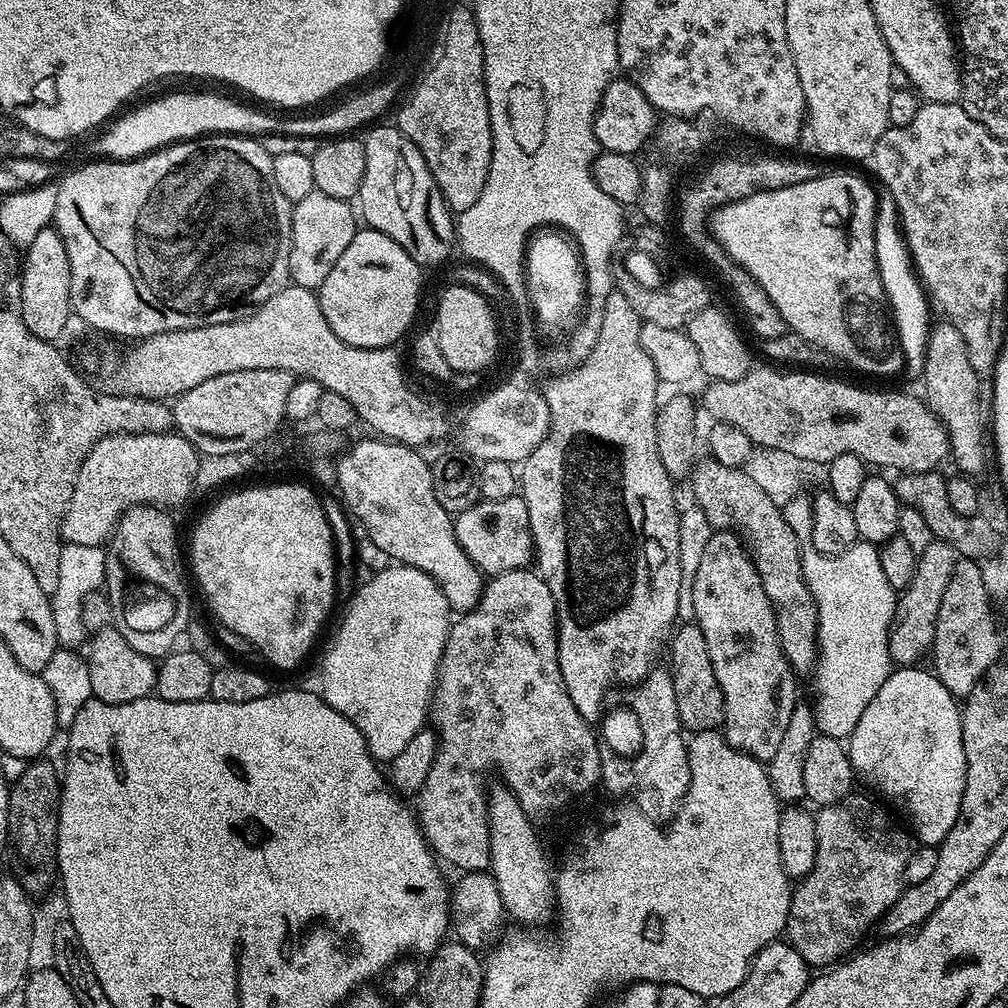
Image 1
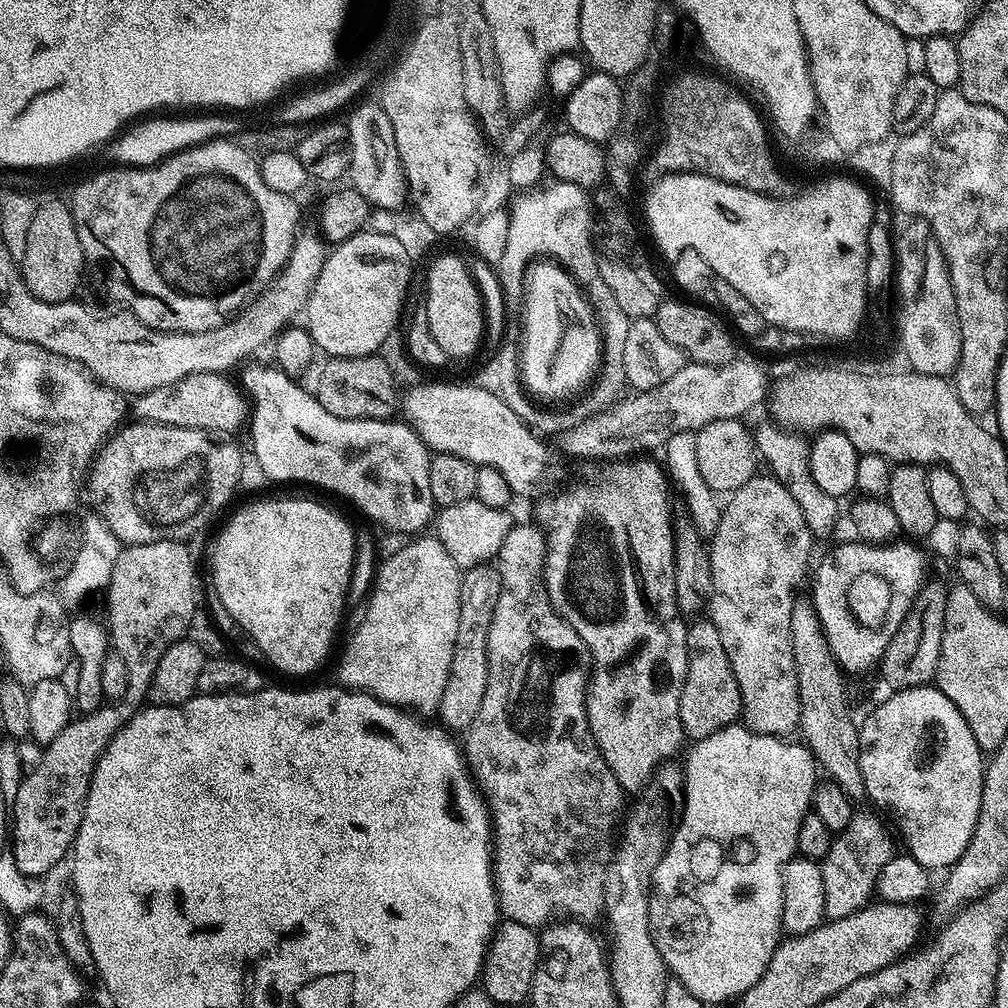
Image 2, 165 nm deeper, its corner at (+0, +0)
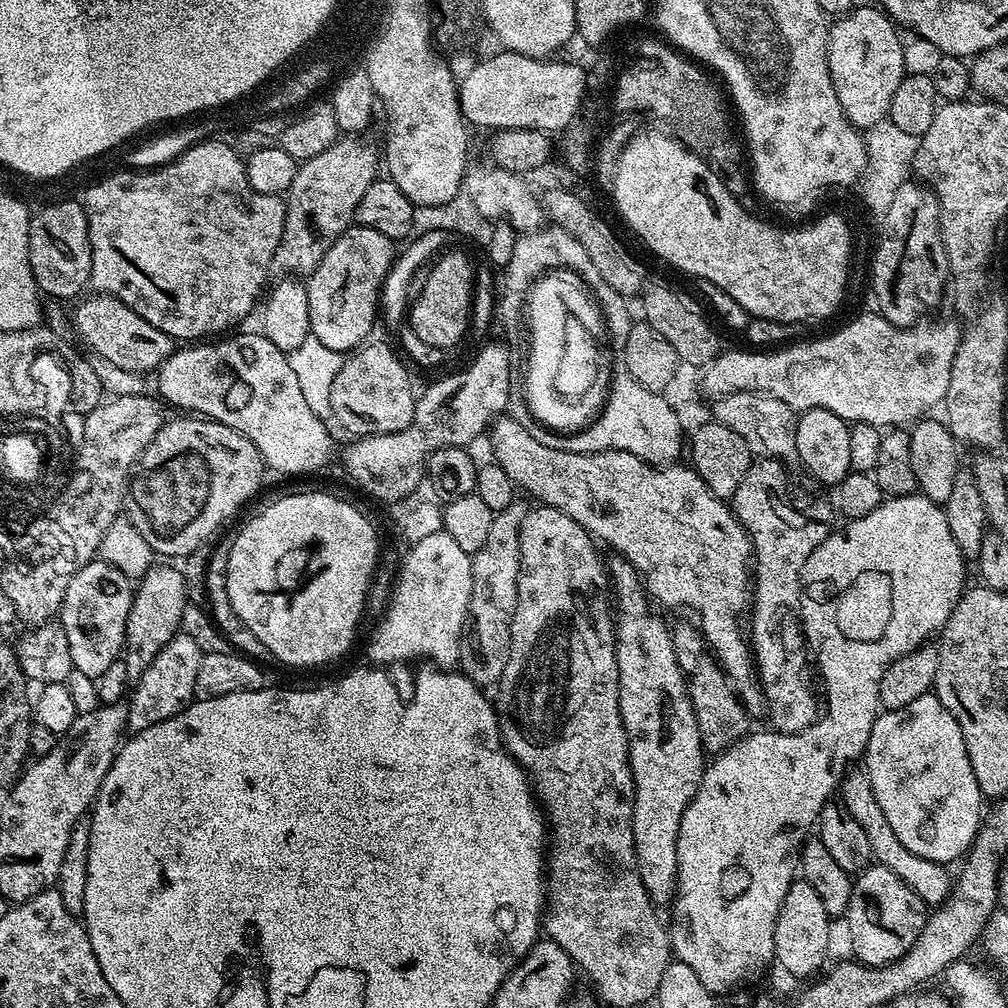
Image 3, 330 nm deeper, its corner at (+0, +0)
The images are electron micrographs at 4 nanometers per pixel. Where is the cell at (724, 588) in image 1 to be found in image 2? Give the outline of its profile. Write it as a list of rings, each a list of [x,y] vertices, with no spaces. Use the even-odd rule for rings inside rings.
[[[770,474],[752,476],[750,482],[730,493],[727,500],[720,509],[718,530],[714,530],[708,544],[712,593],[706,616],[718,629],[726,658],[730,658],[730,670],[734,670],[734,678],[738,678],[744,707],[743,723],[763,736],[784,738],[787,732],[795,733],[800,722],[798,674],[790,642],[790,614],[794,603],[792,590],[807,572],[809,575],[808,559],[812,556],[814,537],[806,526],[806,518],[802,518],[802,510],[798,510],[798,502],[790,498],[788,486],[779,484]]]

